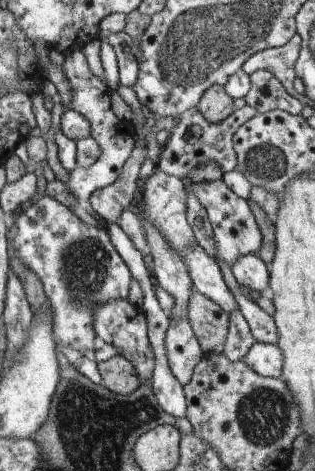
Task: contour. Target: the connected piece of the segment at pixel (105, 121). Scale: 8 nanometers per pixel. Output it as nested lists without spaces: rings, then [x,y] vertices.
[[[74,50],[70,54],[65,55],[65,63],[62,64],[62,70],[70,82],[70,91],[72,92],[72,98],[69,104],[62,104],[62,108],[68,108],[80,112],[88,122],[90,122],[90,134],[91,138],[100,142],[102,145],[102,152],[100,157],[89,168],[76,167],[74,170],[70,170],[68,180],[66,180],[66,186],[68,191],[74,196],[76,203],[72,210],[86,226],[92,226],[92,228],[98,228],[102,230],[105,228],[105,221],[98,215],[98,212],[94,212],[89,198],[95,190],[100,190],[113,184],[118,179],[119,174],[122,173],[122,166],[124,166],[126,160],[131,158],[130,152],[134,152],[134,138],[124,134],[120,130],[120,122],[118,118],[114,116],[111,108],[111,89],[108,88],[100,78],[94,76],[88,68],[84,54],[81,50]]]

